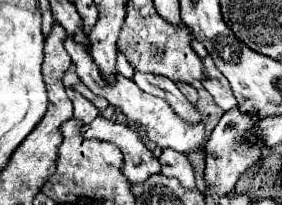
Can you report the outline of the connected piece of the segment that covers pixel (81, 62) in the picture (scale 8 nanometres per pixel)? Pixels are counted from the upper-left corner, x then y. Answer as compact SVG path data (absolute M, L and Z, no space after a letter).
M67 37L67 41L65 41L65 49L67 49L67 53L71 55L71 61L75 63L75 71L77 71L77 75L79 75L79 79L81 79L95 95L107 99L109 105L121 109L121 113L123 113L129 121L133 121L133 123L137 123L137 125L143 125L147 137L149 137L157 147L161 147L161 149L171 147L171 149L175 149L175 151L179 151L179 153L189 153L189 151L197 151L197 149L203 147L203 143L205 143L203 123L187 123L187 121L179 119L179 117L173 113L173 109L169 107L169 103L167 103L165 99L159 99L159 97L153 97L153 95L141 91L131 79L123 77L121 73L117 73L115 83L107 83L105 77L101 75L99 67L95 65L95 61L93 61L91 55L87 53L87 49L85 49L83 45L77 45L71 37Z

